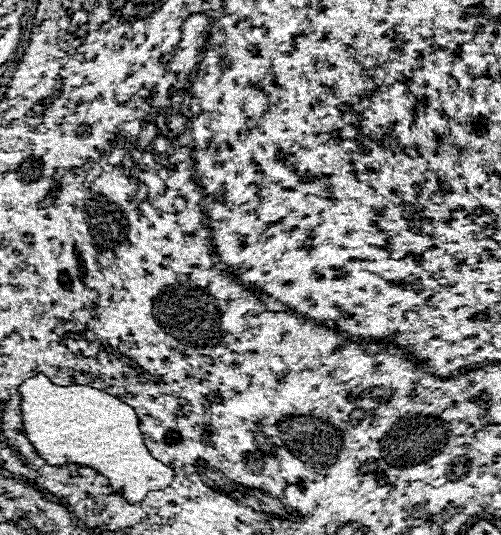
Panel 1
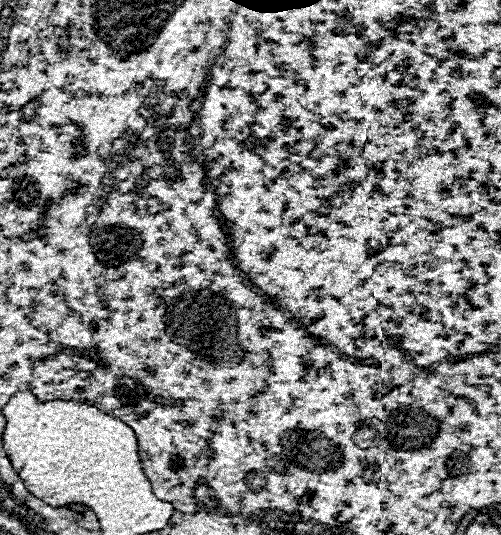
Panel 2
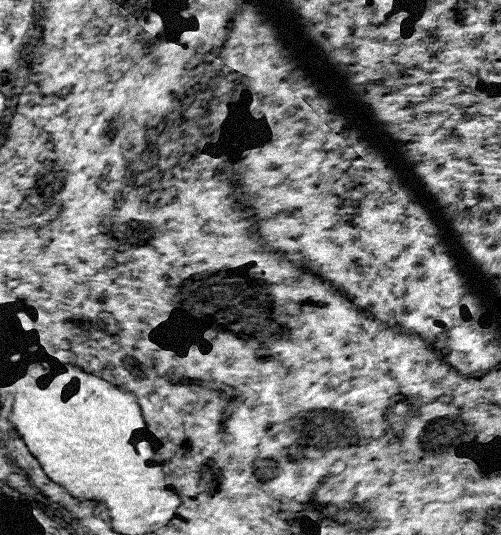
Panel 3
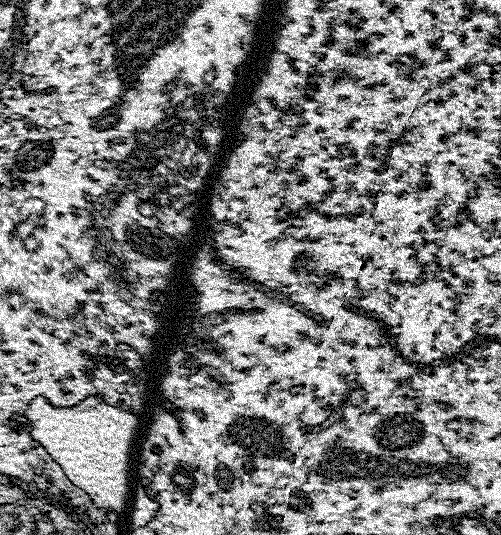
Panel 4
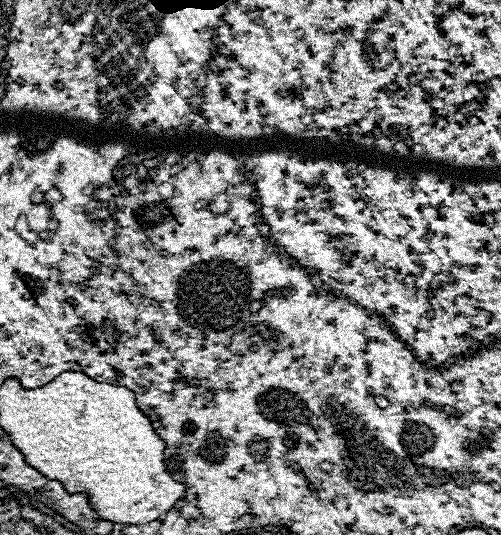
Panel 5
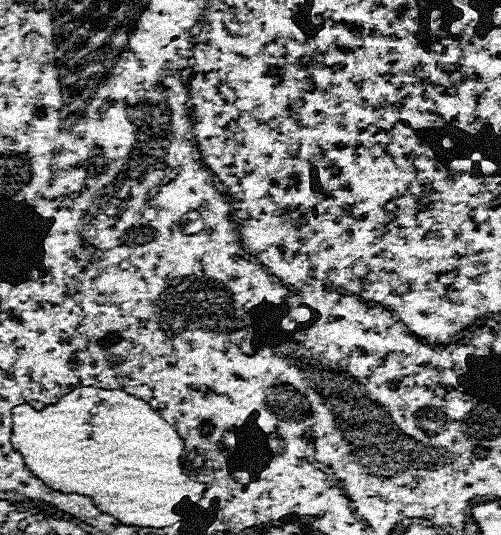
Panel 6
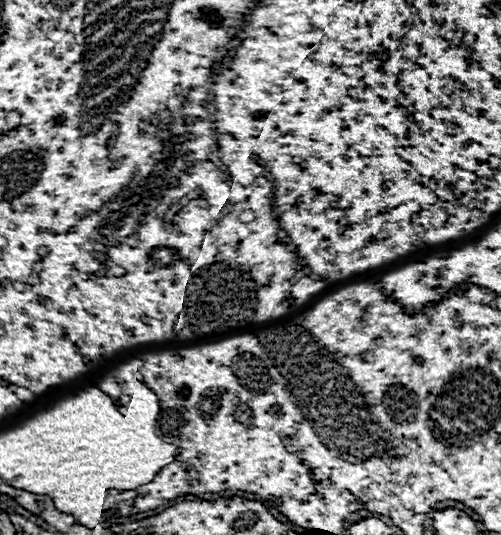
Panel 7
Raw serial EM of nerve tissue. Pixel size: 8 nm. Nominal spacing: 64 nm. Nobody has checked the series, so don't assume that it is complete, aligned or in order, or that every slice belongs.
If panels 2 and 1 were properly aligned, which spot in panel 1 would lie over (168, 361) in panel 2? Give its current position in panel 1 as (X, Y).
(158, 347)

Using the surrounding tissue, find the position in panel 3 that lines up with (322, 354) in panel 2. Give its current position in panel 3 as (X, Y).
(367, 329)

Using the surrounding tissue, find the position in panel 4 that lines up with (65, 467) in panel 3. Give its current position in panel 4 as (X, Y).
(84, 474)

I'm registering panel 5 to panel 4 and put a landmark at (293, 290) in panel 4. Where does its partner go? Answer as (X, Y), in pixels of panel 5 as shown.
(317, 270)

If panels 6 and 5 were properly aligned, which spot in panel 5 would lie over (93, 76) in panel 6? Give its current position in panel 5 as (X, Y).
(131, 101)

